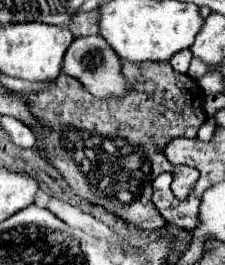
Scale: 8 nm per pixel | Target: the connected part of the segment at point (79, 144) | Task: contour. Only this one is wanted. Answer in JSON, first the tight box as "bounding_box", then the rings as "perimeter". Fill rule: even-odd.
{"bounding_box":[18,62,208,230],"perimeter":[[[170,62],[126,64],[122,66],[122,76],[132,86],[132,90],[122,98],[96,98],[78,82],[78,78],[66,74],[60,74],[42,92],[22,92],[18,96],[24,98],[30,104],[32,114],[52,130],[52,134],[42,142],[44,156],[54,168],[62,172],[72,192],[94,206],[106,208],[110,214],[138,230],[152,230],[166,224],[166,220],[152,204],[154,178],[166,170],[172,170],[172,164],[162,154],[164,146],[176,136],[196,136],[198,128],[208,118],[204,112],[204,92],[194,78],[176,72]]]}

